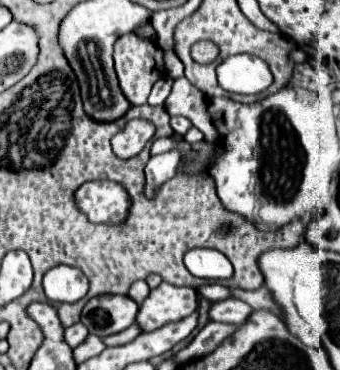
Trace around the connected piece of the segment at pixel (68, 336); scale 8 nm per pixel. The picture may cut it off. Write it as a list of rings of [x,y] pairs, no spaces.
[[[77,322],[77,324],[73,324],[73,326],[69,326],[69,328],[65,328],[65,342],[71,346],[71,348],[77,348],[85,338],[87,338],[87,328],[81,324],[81,322]]]

